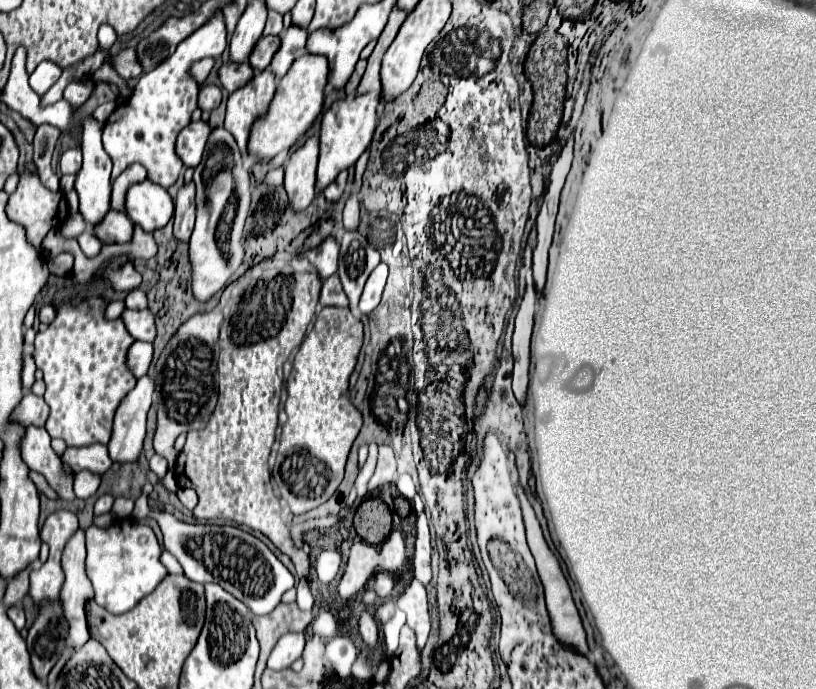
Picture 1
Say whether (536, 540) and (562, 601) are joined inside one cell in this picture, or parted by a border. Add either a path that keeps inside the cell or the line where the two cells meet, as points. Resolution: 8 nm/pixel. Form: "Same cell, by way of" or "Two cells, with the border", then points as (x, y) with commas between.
Same cell, by way of (544, 572)

